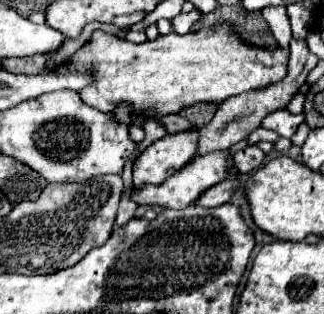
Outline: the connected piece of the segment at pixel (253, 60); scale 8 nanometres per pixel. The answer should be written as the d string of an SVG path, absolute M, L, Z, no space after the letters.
M225 22L183 36L169 32L143 44L119 40L113 34L97 30L91 40L73 54L71 62L59 66L55 72L87 72L89 68L95 76L95 84L79 94L85 104L101 112L113 114L113 108L119 102L127 102L131 104L133 116L155 116L155 112L179 114L201 102L221 104L231 96L261 90L287 76L287 62L289 48L277 46L275 50L269 50L249 44L235 24Z

